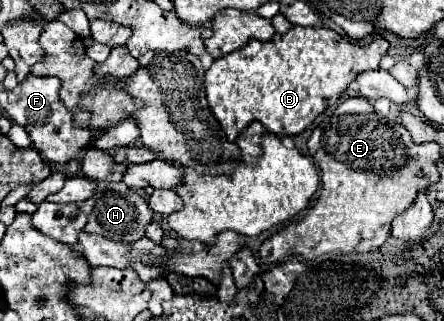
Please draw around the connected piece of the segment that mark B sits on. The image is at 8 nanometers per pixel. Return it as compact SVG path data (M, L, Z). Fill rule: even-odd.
M291 26L285 34L273 36L269 42L249 40L243 48L217 58L211 68L205 72L205 92L211 106L211 112L217 116L219 124L227 138L233 142L237 134L253 120L259 120L269 132L279 136L295 136L303 132L321 112L333 106L341 92L353 82L359 72L375 70L385 56L389 42L383 36L375 36L369 44L359 46L339 36L329 28L307 28Z

